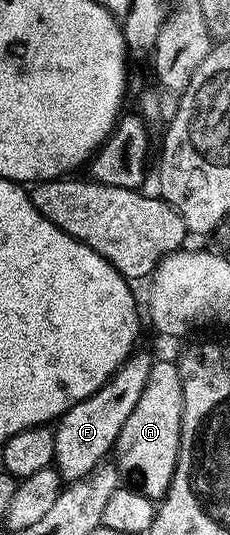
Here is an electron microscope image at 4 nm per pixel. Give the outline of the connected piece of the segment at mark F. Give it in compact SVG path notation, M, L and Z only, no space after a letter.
M142 349L135 350L108 383L96 393L92 393L92 397L68 409L65 415L57 420L54 427L56 453L53 466L63 480L73 481L91 475L113 452L120 437L120 429L124 429L124 421L128 421L132 409L136 409L136 401L140 401L140 393L144 393L151 362L151 356L146 356Z

